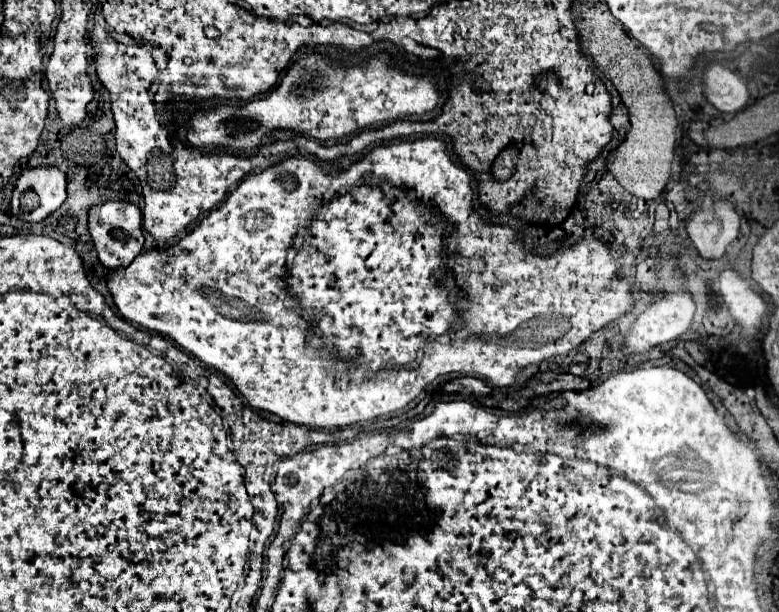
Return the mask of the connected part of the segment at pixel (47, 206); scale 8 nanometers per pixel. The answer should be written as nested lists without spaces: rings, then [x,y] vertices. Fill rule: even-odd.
[[[27,167],[19,173],[19,177],[15,181],[11,211],[15,217],[37,223],[61,207],[61,203],[67,197],[65,187],[67,187],[67,175],[59,167],[31,167],[31,169]],[[29,187],[39,195],[41,203],[37,209],[23,213],[19,207],[19,199],[23,195],[23,191]]]

